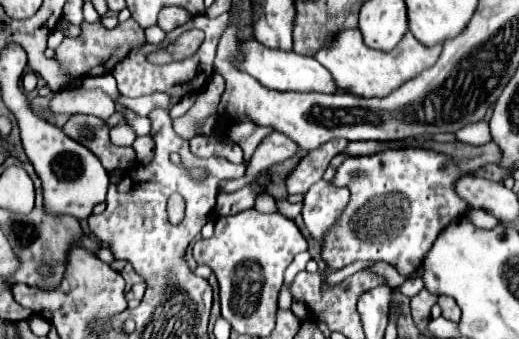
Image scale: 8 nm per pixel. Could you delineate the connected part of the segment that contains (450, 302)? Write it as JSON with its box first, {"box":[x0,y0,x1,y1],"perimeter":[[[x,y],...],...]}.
{"box":[438,295,460,323],"perimeter":[[[440,295],[440,297],[438,297],[438,305],[440,305],[440,309],[442,309],[442,317],[444,317],[444,319],[454,321],[454,323],[460,321],[460,307],[458,307],[458,303],[456,303],[452,297]]]}

